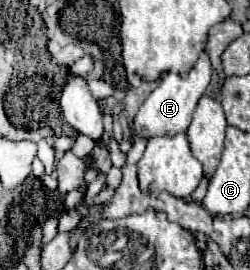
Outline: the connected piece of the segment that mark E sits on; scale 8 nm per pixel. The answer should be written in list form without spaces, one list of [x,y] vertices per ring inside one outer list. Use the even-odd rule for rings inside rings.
[[[204,49],[198,57],[198,61],[192,65],[192,69],[182,77],[180,73],[166,73],[160,79],[160,85],[150,93],[150,97],[144,101],[144,105],[140,107],[136,121],[134,121],[134,129],[136,129],[136,137],[154,137],[154,135],[168,135],[168,133],[178,133],[178,131],[186,131],[194,113],[194,107],[198,103],[198,99],[204,95],[206,87],[210,85],[212,79],[212,63],[208,57],[208,51]]]

